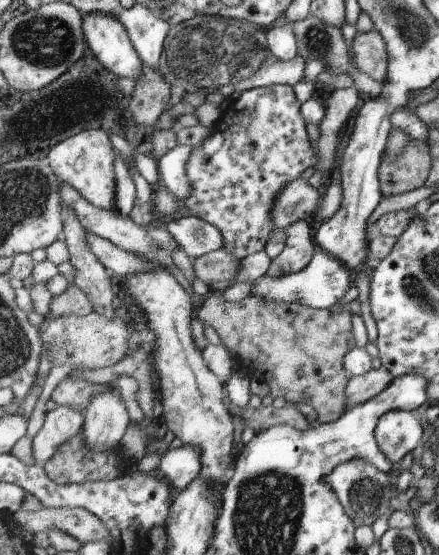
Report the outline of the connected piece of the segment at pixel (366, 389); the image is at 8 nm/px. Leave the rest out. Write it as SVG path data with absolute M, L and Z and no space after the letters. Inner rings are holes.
M384 366L371 369L366 375L351 376L345 394L348 407L362 405L365 401L382 393L393 380L392 374Z

